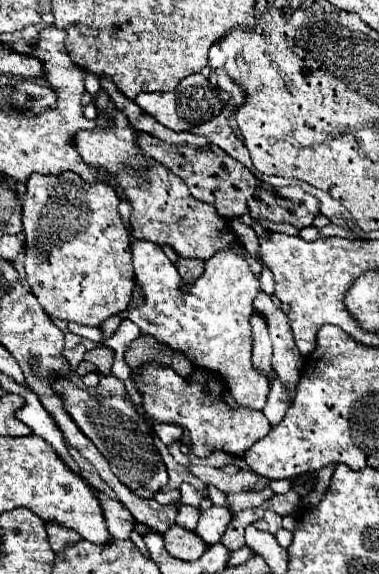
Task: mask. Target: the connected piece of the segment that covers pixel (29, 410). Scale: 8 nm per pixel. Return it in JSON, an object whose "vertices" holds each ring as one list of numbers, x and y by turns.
{"vertices":[[28,390,28,394,24,394,24,398,26,398,26,404,24,404,24,408,20,408,16,412,16,418,22,420,26,426,30,426,32,434,36,434,36,436,44,438,48,444,52,444,56,454,60,454,60,460,66,462,66,466,80,476,80,470,78,470,76,462,72,462,72,456,68,454,68,448,64,444,62,432,58,430,58,426,50,418,50,414,44,410,44,406,38,400,38,396,32,390]]}

